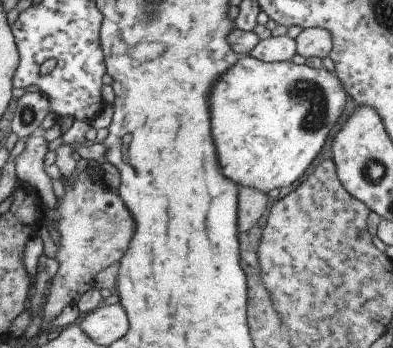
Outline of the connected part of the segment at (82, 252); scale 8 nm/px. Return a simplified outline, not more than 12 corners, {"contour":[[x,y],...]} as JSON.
{"contour":[[55,152],[64,193],[38,331],[124,255],[134,221],[120,197]]}

